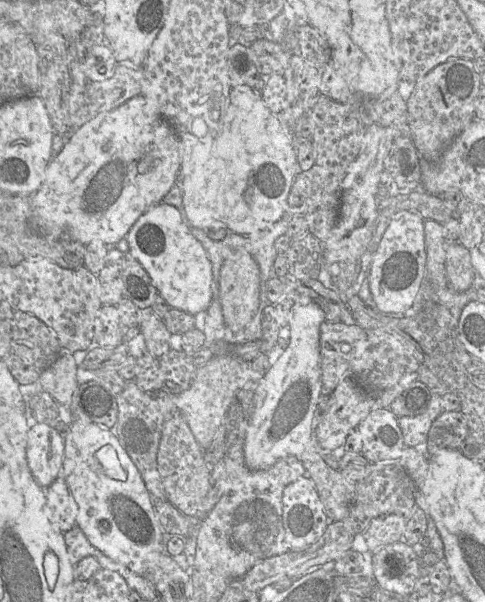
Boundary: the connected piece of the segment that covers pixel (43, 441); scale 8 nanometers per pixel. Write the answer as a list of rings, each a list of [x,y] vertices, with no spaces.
[[[37,422],[28,430],[26,448],[28,466],[42,488],[48,488],[59,477],[64,448],[64,435],[54,427]]]

